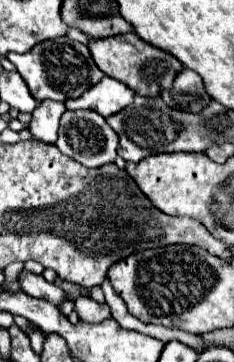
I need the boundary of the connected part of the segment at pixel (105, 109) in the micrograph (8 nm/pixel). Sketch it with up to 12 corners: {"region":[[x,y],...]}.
{"region":[[104,76],[68,110],[100,112],[108,118],[134,102],[126,84]]}

